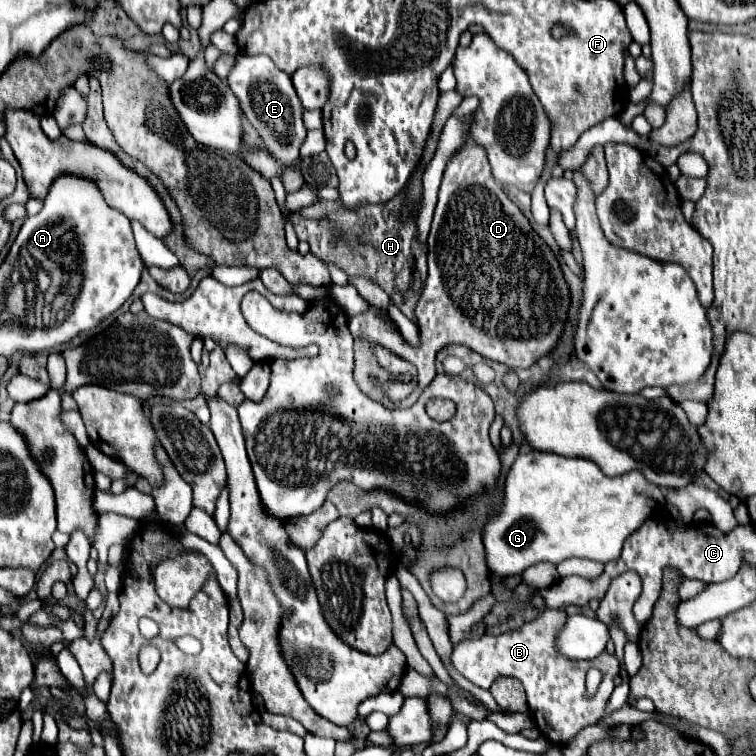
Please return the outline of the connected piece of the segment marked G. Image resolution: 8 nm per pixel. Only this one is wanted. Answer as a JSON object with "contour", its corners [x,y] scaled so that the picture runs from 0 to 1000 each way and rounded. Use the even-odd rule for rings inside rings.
{"contour":[[[708,594],[687,599],[668,631],[665,649],[668,652],[660,671],[647,679],[639,697],[642,745],[644,753],[657,761],[687,761],[692,753],[716,742],[739,747],[753,737],[782,739],[792,745],[816,742],[816,737],[821,737],[824,716],[848,697],[866,671],[877,673],[880,668],[877,649],[869,642],[861,642],[845,623],[832,623],[821,631],[803,631],[779,607],[742,604],[737,599]]]}

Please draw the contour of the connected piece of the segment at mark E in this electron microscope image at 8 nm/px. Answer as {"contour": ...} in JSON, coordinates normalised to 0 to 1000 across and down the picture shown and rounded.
{"contour":[[[313,73],[311,89],[300,104],[306,120],[316,128],[319,147],[340,171],[348,184],[353,200],[374,218],[388,218],[396,210],[396,197],[406,181],[406,171],[401,163],[401,139],[388,118],[385,102],[374,97],[353,73]]]}

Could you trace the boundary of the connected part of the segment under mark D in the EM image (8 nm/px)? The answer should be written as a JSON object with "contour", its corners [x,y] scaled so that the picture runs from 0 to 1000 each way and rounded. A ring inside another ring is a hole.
{"contour":[[[634,192],[610,194],[591,216],[591,226],[586,231],[583,250],[581,250],[581,266],[575,274],[573,298],[567,306],[565,345],[567,345],[567,366],[565,366],[565,374],[562,374],[562,382],[552,401],[552,414],[549,414],[554,422],[554,440],[557,440],[557,456],[552,462],[544,459],[528,440],[517,438],[515,427],[501,427],[496,406],[478,417],[470,417],[467,425],[462,425],[462,435],[467,438],[470,448],[467,459],[468,501],[476,515],[492,529],[505,533],[512,541],[544,538],[554,528],[557,517],[575,499],[578,464],[594,454],[618,456],[626,464],[636,467],[642,475],[668,480],[679,488],[700,485],[702,480],[724,470],[737,456],[737,448],[745,438],[750,409],[753,409],[753,382],[737,351],[737,340],[729,335],[721,319],[705,306],[697,287],[668,258],[663,245],[652,237],[647,213],[644,213],[644,202]],[[497,456],[515,462],[525,472],[549,483],[552,488],[552,515],[528,533],[515,530],[493,505],[496,501],[515,501],[513,492],[499,483],[499,472],[493,464]]]}

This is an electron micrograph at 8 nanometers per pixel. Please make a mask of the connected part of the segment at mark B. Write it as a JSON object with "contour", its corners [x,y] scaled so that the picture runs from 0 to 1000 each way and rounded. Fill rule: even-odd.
{"contour":[[[724,806],[681,835],[671,835],[657,843],[639,840],[636,845],[612,848],[599,856],[597,864],[597,880],[602,888],[638,911],[646,913],[660,893],[687,898],[697,914],[697,930],[708,959],[734,985],[750,985],[769,964],[787,959],[800,946],[806,922],[813,909],[812,897],[819,890],[819,872],[803,858],[795,864],[795,869],[782,874],[755,874],[739,866],[731,856],[731,843],[734,835],[739,835],[746,825],[747,811],[743,807]],[[782,882],[795,888],[796,901],[787,922],[776,925],[774,893]]]}

